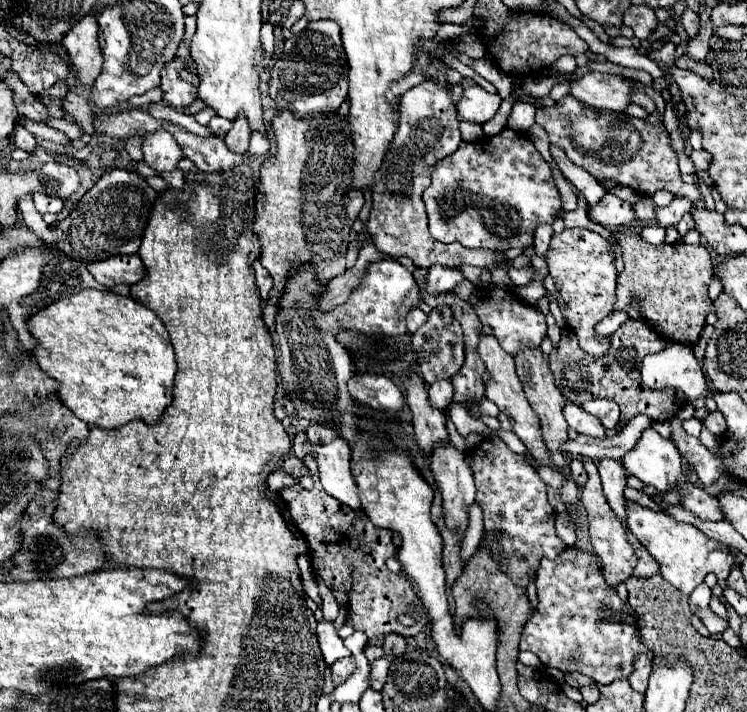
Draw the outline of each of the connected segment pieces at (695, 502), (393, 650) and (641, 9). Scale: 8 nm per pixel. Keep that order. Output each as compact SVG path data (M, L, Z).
M691 482L681 484L681 506L685 506L691 512L697 512L703 520L723 520L723 512L719 506L717 496L707 494L703 488L693 486Z
M387 634L383 640L383 650L387 656L401 656L407 648L407 642L399 634Z
M639 4L639 6L631 6L625 12L623 24L633 28L633 32L639 40L647 40L651 36L651 32L655 32L655 28L657 28L657 18L651 8L647 8L645 4Z

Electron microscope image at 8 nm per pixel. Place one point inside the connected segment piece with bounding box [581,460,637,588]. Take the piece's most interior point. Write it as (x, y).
(608, 537)

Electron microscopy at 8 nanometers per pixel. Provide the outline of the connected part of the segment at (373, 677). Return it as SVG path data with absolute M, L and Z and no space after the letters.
M387 656L369 662L369 666L371 666L371 670L369 670L369 686L373 690L383 690L389 672L389 664L391 664L391 660Z

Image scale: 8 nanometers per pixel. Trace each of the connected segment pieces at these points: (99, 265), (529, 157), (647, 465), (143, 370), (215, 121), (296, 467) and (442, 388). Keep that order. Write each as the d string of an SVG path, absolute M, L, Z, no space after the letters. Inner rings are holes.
M137 254L113 256L109 260L91 262L91 264L87 264L87 270L103 286L135 284L135 282L143 280L147 274L147 270L145 270L145 266Z
M505 128L493 138L461 142L451 156L443 158L433 168L431 186L423 192L423 202L429 218L429 232L435 240L443 244L459 242L467 248L487 248L497 254L505 254L509 248L531 246L535 228L539 224L553 224L553 220L563 212L561 194L555 186L549 162L545 162L527 136L511 128Z
M647 428L639 444L627 452L625 468L633 472L643 484L657 488L657 492L667 492L671 486L677 486L681 478L681 454L675 444L663 438L657 430Z
M83 290L67 300L59 300L35 316L27 324L33 336L39 340L35 358L39 368L49 378L59 382L59 400L73 410L77 418L89 426L119 428L131 420L143 420L145 424L157 424L165 408L173 400L175 353L163 322L133 298L115 296L99 290Z
M213 116L211 122L207 124L207 128L211 128L213 134L217 134L217 136L225 134L227 130L231 130L231 126L233 126L233 122L231 122L231 120L225 120L225 118L221 118L221 116Z
M289 456L289 458L285 458L283 460L283 464L281 464L281 468L287 472L287 474L291 474L293 478L299 478L301 474L305 474L305 470L301 470L301 460L297 458L297 456Z
M439 380L435 384L429 386L427 390L429 394L429 404L437 410L445 410L451 402L451 396L453 396L453 388L451 388L451 380Z

